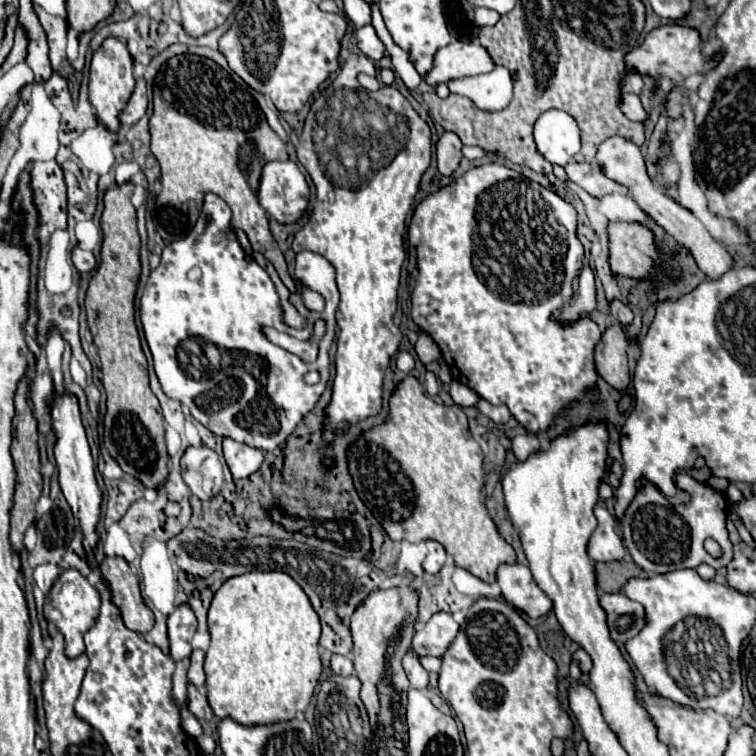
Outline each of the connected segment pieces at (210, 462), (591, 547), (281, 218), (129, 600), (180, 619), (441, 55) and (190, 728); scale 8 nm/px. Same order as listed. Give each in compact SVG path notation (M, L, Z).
M188 446L182 460L182 478L200 500L210 500L222 488L224 474L220 458L208 446Z
M596 506L594 510L598 518L598 528L594 530L588 542L588 556L594 562L614 562L624 558L624 544L616 534L616 520L604 506Z
M268 162L260 176L258 200L268 218L280 224L298 222L310 198L310 186L300 168L292 162Z
M104 558L100 574L110 590L114 606L122 614L124 624L138 634L146 634L154 626L154 614L144 604L138 578L132 574L128 562L124 558Z
M180 604L168 616L168 638L170 638L170 656L182 660L190 656L190 640L196 632L196 616L188 604Z
M456 39L438 50L434 68L426 76L426 82L442 84L452 78L486 74L494 68L496 68L496 62L492 60L492 54L480 44L478 39Z
M186 708L180 709L181 722L183 729L189 733L193 739L196 739L203 733L203 729L196 717Z

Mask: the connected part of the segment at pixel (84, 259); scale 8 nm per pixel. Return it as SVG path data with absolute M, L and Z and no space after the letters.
M76 246L76 248L72 250L72 262L74 262L74 266L76 266L76 270L78 270L80 274L86 274L86 272L90 272L90 270L96 266L94 254L92 254L90 250L82 250L80 246Z

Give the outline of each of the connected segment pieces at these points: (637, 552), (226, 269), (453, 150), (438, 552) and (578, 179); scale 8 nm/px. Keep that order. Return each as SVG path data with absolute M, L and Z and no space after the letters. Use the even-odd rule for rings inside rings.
M684 472L676 476L676 486L690 494L690 502L674 506L654 484L646 484L626 508L622 516L622 536L632 560L646 572L654 574L672 572L678 568L696 568L698 564L710 564L712 568L726 566L732 560L732 544L726 530L726 498ZM706 538L714 538L720 544L720 558L714 558L704 550L702 544Z
M208 192L202 220L186 238L170 242L162 252L160 266L150 272L140 300L140 320L164 394L188 406L192 418L214 434L268 452L286 442L326 390L340 292L336 292L336 268L324 256L309 251L296 254L298 283L320 292L326 308L322 312L306 310L300 292L296 292L290 296L290 302L306 316L306 324L300 330L282 324L278 292L266 270L244 254L230 220L232 210L228 204ZM206 216L212 218L208 226ZM316 318L326 320L326 338L314 364L272 344L262 332L264 326L272 326L298 340L310 340ZM212 348L218 350L218 362L212 356ZM312 368L318 368L322 374L316 386L304 382L306 372Z
M444 132L436 144L438 170L442 176L452 176L462 160L462 142L456 134Z
M428 540L426 542L428 546L428 556L424 560L424 570L428 574L438 574L440 568L444 566L444 560L446 560L446 550L442 544L438 544L436 540Z
M568 162L564 166L568 178L578 184L580 188L584 188L590 196L604 196L604 194L612 194L612 192L618 192L618 194L628 194L628 190L614 182L614 180L608 180L598 164L578 164L578 162Z

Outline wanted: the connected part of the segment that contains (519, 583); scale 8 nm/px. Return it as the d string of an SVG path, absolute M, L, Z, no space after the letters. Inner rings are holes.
M502 564L496 570L502 598L530 618L540 618L552 610L552 600L538 588L528 566Z

